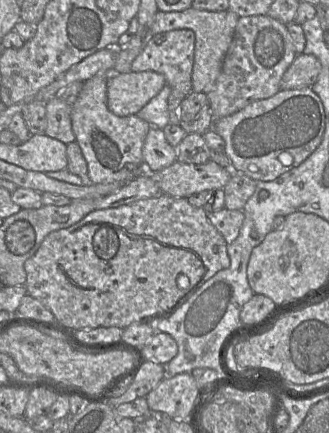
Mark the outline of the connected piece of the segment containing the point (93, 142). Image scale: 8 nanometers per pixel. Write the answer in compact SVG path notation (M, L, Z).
M98 73L85 81L71 107L72 130L86 160L87 182L127 183L144 173L143 146L151 125L138 115L116 116L107 106L109 73Z

